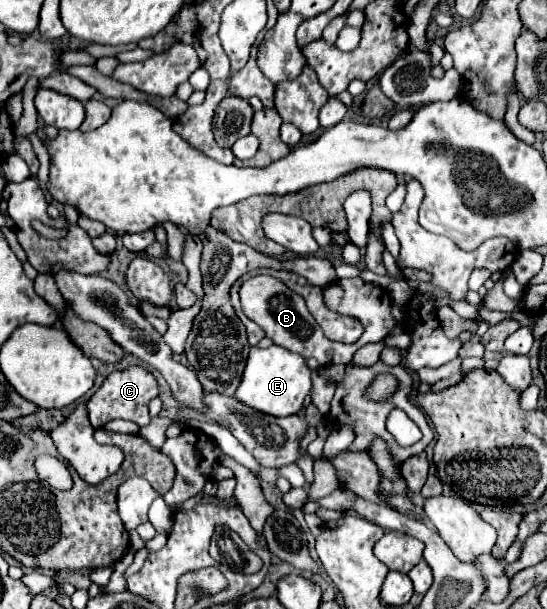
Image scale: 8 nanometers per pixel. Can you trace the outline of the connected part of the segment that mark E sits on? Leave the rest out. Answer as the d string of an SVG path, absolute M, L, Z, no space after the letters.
M253 346L235 398L253 410L281 418L297 414L303 408L303 400L309 388L311 388L311 370L307 368L303 356L293 354L281 346L269 346L269 348Z

